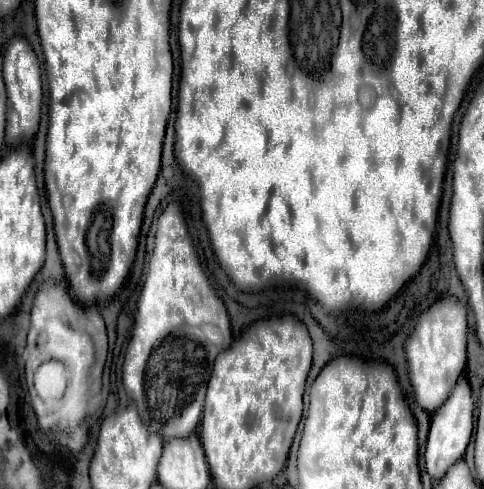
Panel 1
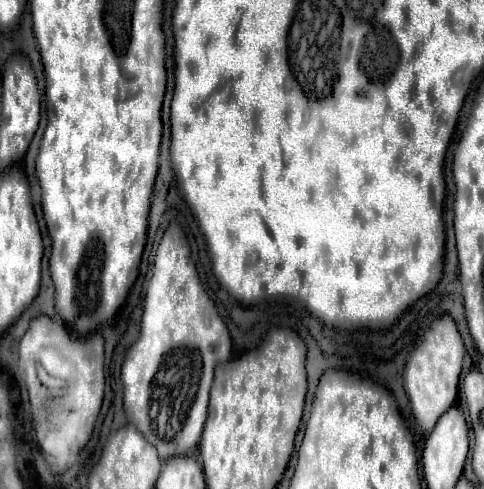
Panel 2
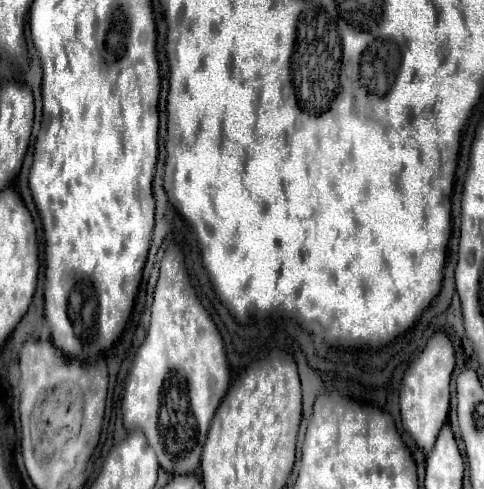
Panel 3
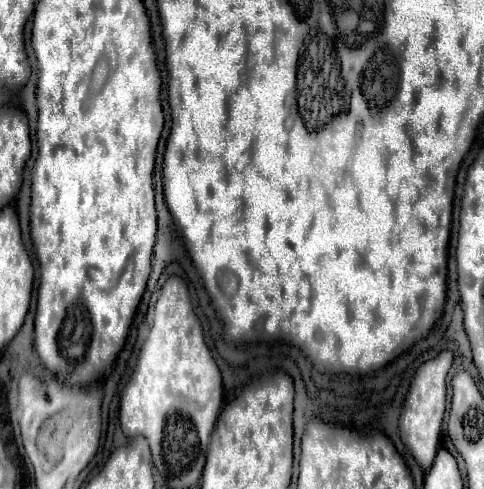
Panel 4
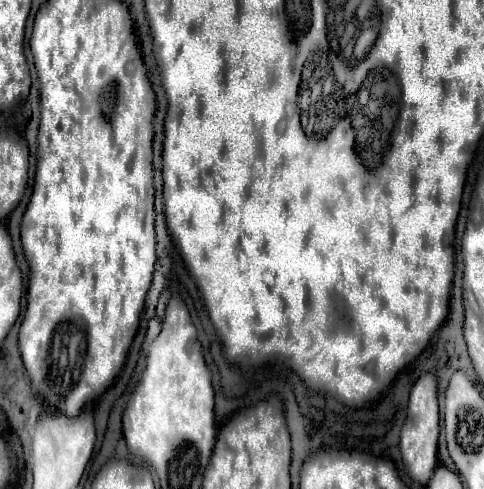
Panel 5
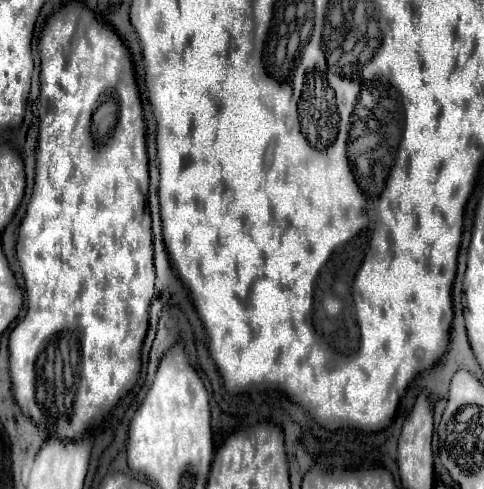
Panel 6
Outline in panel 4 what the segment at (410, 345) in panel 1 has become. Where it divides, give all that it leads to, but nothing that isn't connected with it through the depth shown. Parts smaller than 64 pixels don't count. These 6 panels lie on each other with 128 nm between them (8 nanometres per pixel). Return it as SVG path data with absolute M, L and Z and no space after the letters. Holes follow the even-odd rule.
M444 350L436 358L424 362L408 388L408 396L404 402L404 408L400 412L400 438L408 446L408 450L414 454L414 458L420 462L422 468L430 468L442 434L442 418L446 410L446 374L452 366L452 352Z

